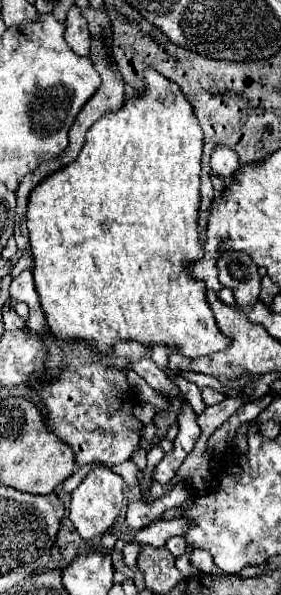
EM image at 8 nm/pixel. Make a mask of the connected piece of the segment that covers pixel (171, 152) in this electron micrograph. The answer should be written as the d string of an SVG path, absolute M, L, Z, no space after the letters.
M149 69L145 73L145 85L147 91L139 95L137 99L129 101L125 107L121 107L117 113L109 113L109 117L101 117L89 131L85 145L79 153L79 157L69 163L65 169L59 169L57 173L49 175L45 181L39 183L35 193L29 197L27 205L27 227L31 237L31 253L33 253L33 275L35 275L35 289L41 299L41 307L45 311L47 325L51 333L61 341L83 341L83 343L95 343L95 349L99 353L111 353L113 345L117 341L137 341L143 345L165 345L177 349L183 357L195 359L201 355L209 355L215 351L223 351L231 345L231 339L225 337L213 317L213 311L205 299L205 283L195 281L185 273L185 261L195 261L203 253L203 245L199 241L199 229L197 229L197 215L199 215L199 173L201 173L201 151L203 151L203 133L197 123L197 117L181 93L179 85L165 79L155 69Z

